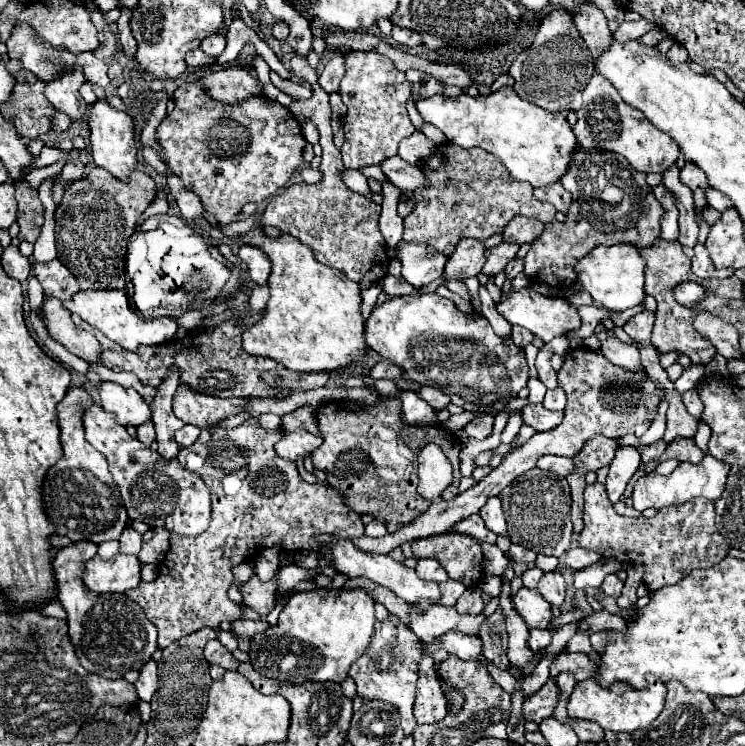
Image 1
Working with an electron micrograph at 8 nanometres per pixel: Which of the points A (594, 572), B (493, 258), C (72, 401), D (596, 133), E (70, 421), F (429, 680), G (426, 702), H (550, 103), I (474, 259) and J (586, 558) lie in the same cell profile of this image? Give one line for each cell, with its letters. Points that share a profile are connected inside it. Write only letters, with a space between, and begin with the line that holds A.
A
B
C E
D
F G
H
I
J

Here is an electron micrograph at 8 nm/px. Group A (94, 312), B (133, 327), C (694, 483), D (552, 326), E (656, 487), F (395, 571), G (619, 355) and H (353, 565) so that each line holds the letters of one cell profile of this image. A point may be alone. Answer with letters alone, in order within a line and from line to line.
A B
C E
D
F H
G

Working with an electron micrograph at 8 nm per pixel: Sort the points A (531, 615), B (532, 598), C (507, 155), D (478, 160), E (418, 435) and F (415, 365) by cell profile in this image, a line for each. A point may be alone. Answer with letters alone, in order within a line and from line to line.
A B
C
D
E
F

